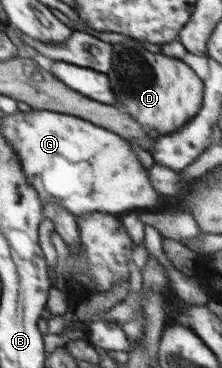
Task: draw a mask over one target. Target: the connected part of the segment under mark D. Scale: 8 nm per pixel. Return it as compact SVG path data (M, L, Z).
M127 39L123 43L112 45L112 66L106 75L109 78L115 99L119 100L119 109L127 110L143 128L154 128L162 136L179 130L185 123L189 123L202 108L204 84L195 72L174 57L167 57L163 53L152 54L145 50L144 44L135 39Z

